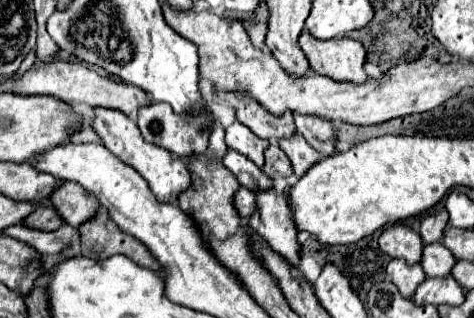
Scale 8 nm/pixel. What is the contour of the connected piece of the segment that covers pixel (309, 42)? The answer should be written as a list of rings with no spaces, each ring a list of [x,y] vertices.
[[[302,31],[298,42],[307,61],[311,63],[311,71],[315,71],[317,75],[357,85],[369,79],[363,71],[367,51],[359,41],[349,37],[321,41],[313,39],[307,31]]]

